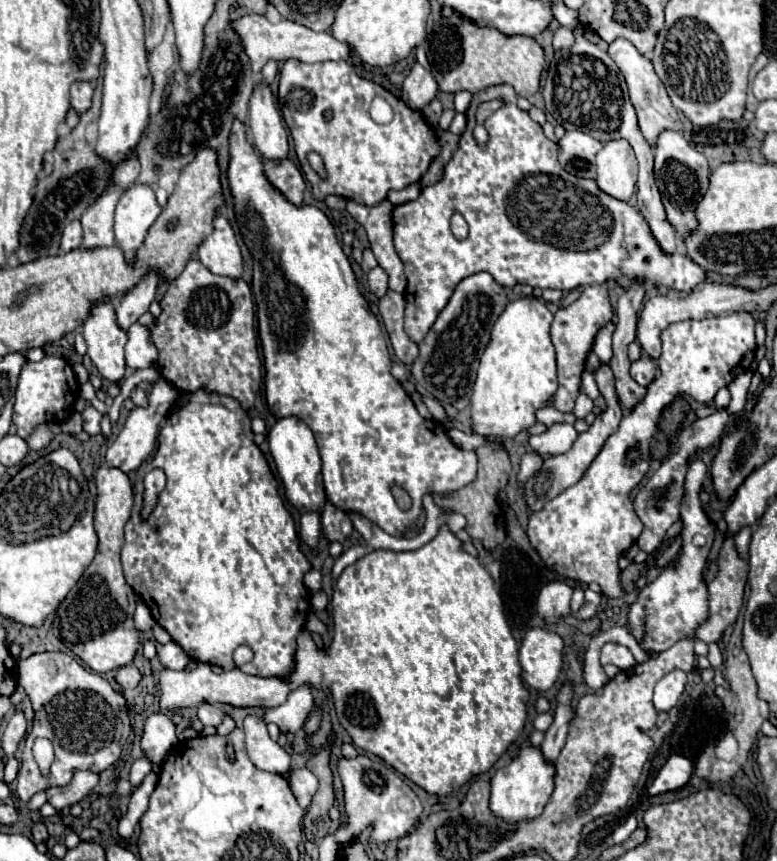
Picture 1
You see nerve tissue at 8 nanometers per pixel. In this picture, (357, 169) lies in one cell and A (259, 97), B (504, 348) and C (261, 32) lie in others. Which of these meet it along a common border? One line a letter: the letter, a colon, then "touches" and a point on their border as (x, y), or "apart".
A: touches (282, 116)
B: apart
C: touches (312, 62)

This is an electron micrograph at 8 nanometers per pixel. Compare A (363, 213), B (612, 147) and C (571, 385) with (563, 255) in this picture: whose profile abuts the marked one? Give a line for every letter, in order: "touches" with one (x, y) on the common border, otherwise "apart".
A: touches (397, 252)
B: touches (609, 194)
C: touches (598, 283)

